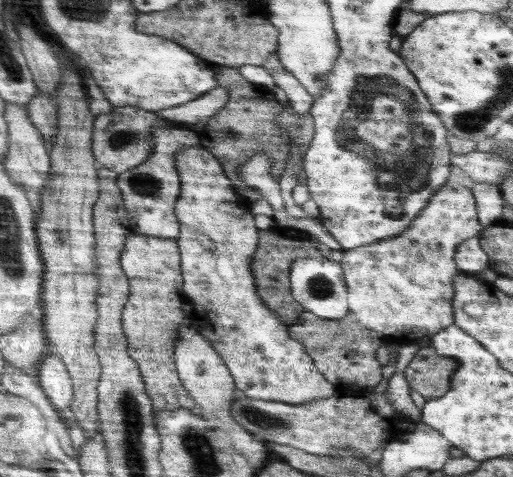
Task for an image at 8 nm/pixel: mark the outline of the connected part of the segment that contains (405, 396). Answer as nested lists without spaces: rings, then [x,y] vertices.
[[[395,372],[388,382],[386,388],[386,400],[390,402],[390,406],[404,414],[409,421],[414,423],[420,422],[421,410],[414,404],[412,397],[410,396],[410,390],[408,381],[405,379],[405,374],[402,372]]]

